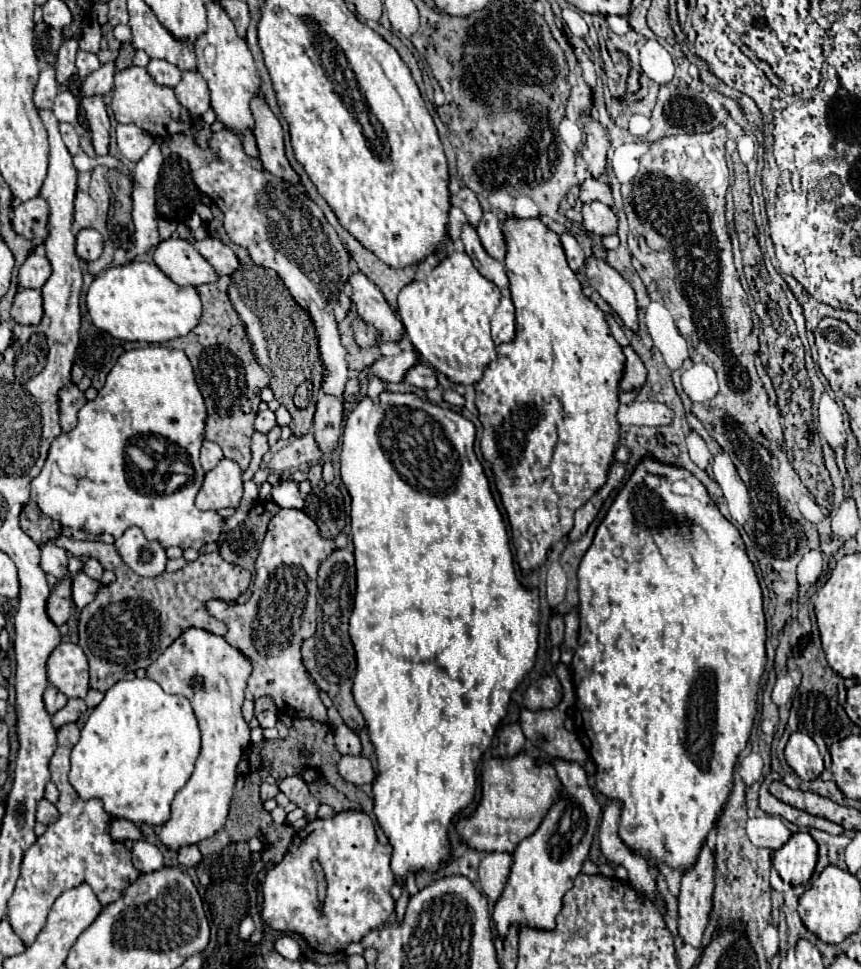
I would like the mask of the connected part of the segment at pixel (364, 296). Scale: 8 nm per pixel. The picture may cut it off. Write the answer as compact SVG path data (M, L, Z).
M355 273L349 283L353 287L351 301L357 305L359 317L377 329L377 333L381 335L381 343L397 343L403 337L405 327L395 309L383 297L381 289L363 273Z

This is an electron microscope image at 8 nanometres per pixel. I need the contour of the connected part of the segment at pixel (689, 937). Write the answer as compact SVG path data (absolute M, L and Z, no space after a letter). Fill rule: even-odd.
M703 843L697 861L681 875L681 893L679 893L679 935L683 937L685 943L693 947L701 947L701 937L713 907L713 887L715 887L713 877L715 877L715 853L709 849L707 843Z

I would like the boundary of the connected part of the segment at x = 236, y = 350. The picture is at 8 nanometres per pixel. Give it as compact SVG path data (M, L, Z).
M219 277L215 283L203 283L197 287L203 301L203 315L199 325L185 337L171 339L169 347L181 349L195 373L195 381L207 405L205 419L205 439L217 443L227 459L239 463L245 471L251 461L251 435L255 433L253 421L257 417L257 407L261 403L261 389L269 385L269 375L261 369L257 359L253 359L251 343L245 335L245 327L239 321L233 305L227 297L229 277Z

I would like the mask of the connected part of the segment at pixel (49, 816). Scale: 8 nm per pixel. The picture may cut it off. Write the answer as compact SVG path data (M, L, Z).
M41 799L39 801L39 807L37 807L37 821L43 823L43 825L51 825L59 819L59 811L53 803L49 803L47 799Z

